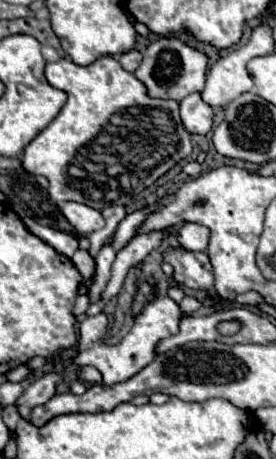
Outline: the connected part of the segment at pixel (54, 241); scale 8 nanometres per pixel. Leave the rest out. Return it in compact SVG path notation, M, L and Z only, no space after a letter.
M24 217L22 221L24 221L24 225L26 225L26 229L28 229L30 233L34 233L36 237L40 237L44 243L48 243L50 247L54 247L54 249L60 251L62 255L72 257L74 251L78 249L78 241L76 241L72 235L66 235L66 233L62 233L62 231L50 229L50 227L46 227L46 225L40 225L40 223L36 223L32 217Z

